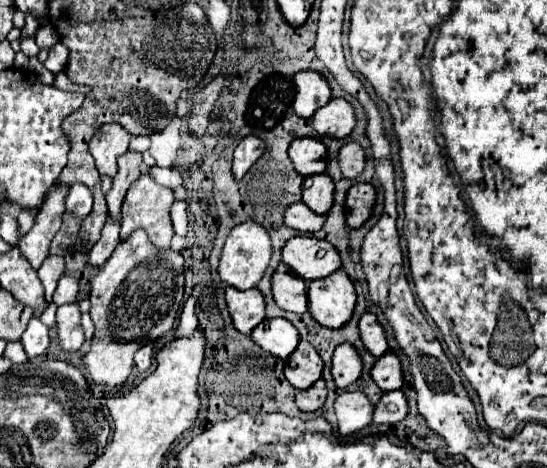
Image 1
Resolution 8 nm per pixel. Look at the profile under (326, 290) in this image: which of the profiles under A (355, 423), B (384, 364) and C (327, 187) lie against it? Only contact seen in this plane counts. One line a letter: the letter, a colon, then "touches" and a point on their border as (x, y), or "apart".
A: apart
B: apart
C: apart

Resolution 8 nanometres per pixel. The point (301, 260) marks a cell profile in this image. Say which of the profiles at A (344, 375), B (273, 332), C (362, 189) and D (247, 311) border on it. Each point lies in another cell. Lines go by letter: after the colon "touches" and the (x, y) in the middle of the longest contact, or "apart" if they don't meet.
A: apart
B: apart
C: apart
D: apart

